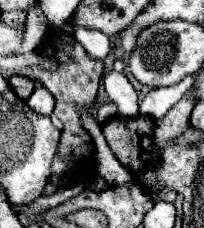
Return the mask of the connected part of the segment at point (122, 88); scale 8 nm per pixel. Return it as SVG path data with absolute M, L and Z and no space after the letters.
M110 71L106 75L106 85L104 85L110 101L118 107L118 113L124 117L136 117L138 111L138 93L130 85L130 81L116 71Z

